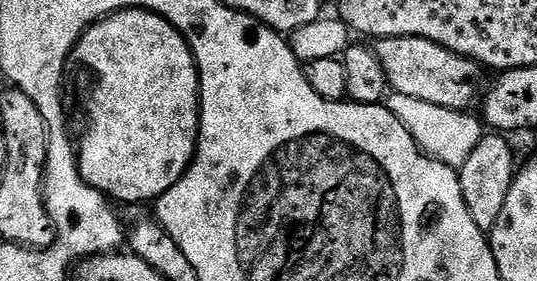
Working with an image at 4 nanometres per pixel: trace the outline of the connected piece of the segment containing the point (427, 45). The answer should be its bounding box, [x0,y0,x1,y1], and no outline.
[374,37,486,111]

